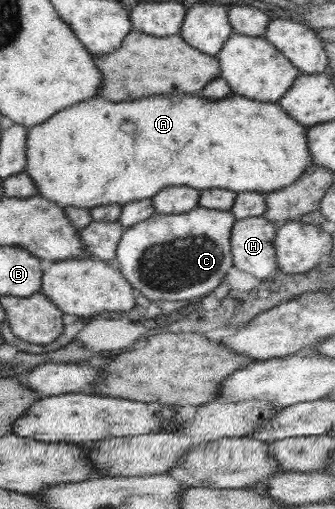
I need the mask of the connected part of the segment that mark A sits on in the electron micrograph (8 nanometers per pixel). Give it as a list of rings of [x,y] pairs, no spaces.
[[[232,93],[229,97],[220,100],[203,100],[201,95],[156,95],[139,98],[139,100],[126,100],[111,102],[101,97],[94,97],[77,104],[73,104],[56,112],[41,124],[27,128],[28,148],[25,172],[29,174],[39,195],[55,202],[57,206],[65,209],[69,206],[92,209],[107,204],[123,206],[129,202],[153,198],[161,189],[169,185],[183,185],[202,191],[205,189],[222,188],[236,193],[259,192],[267,194],[274,190],[281,190],[293,184],[313,164],[313,157],[309,153],[307,142],[308,127],[291,118],[278,103],[259,102]]]

